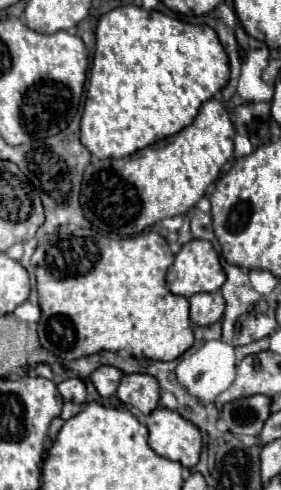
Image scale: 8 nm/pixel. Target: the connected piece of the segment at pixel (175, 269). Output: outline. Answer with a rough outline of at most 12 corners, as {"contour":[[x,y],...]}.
{"contour":[[193,239],[167,269],[175,295],[219,291],[225,271],[213,245]]}

